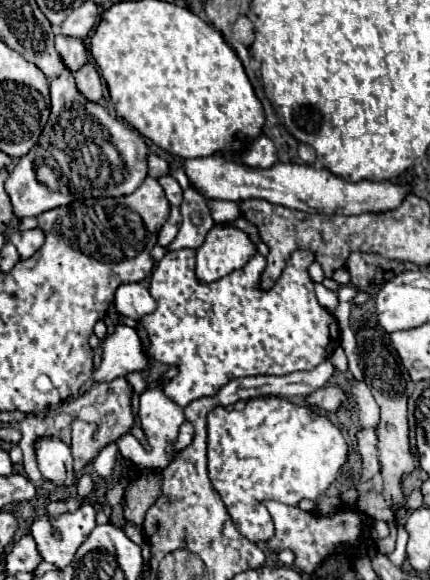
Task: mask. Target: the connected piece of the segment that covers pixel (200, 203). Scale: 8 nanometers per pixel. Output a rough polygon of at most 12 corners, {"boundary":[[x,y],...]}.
{"boundary":[[188,188],[182,226],[166,250],[200,248],[214,226],[206,198]]}

